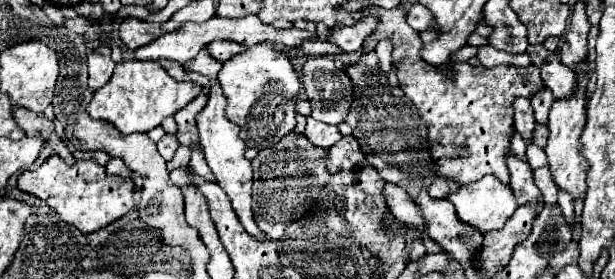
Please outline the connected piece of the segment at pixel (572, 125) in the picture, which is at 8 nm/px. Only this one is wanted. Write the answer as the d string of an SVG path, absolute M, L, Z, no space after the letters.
M580 63L578 69L580 71L576 73L576 81L578 81L576 93L570 99L554 101L554 105L550 109L550 123L548 123L550 137L548 137L548 145L544 149L556 187L570 193L572 199L582 199L586 195L586 167L588 167L586 161L582 159L578 147L580 147L580 135L586 125L586 85L588 85L590 67L588 67L588 63Z

